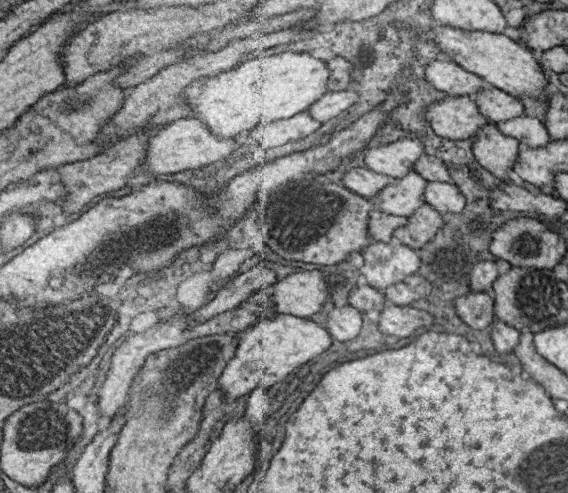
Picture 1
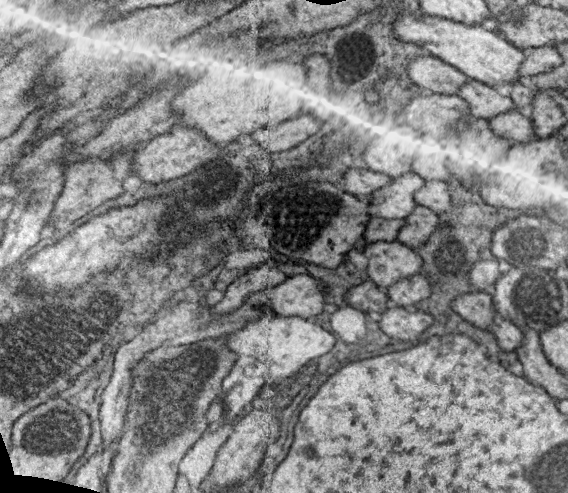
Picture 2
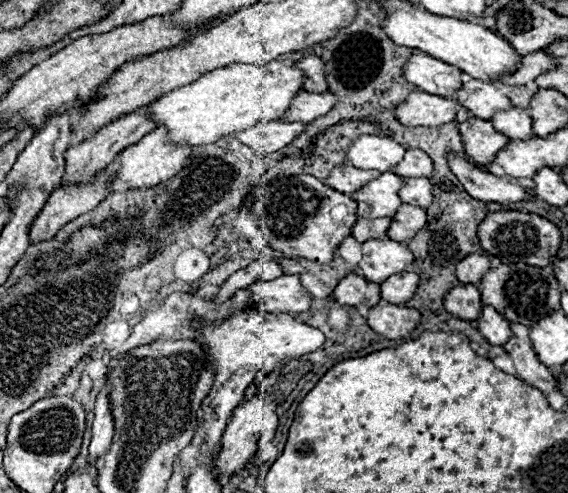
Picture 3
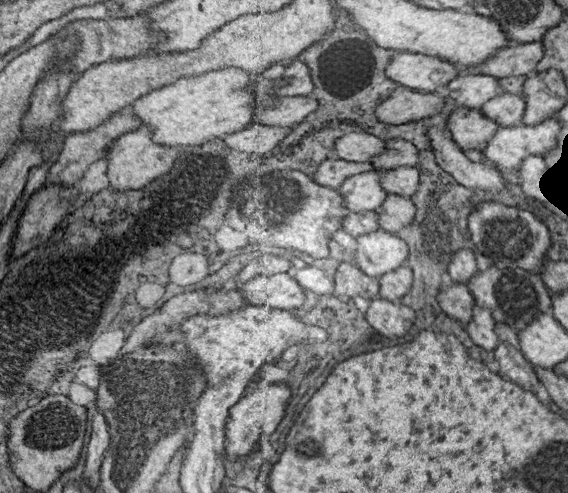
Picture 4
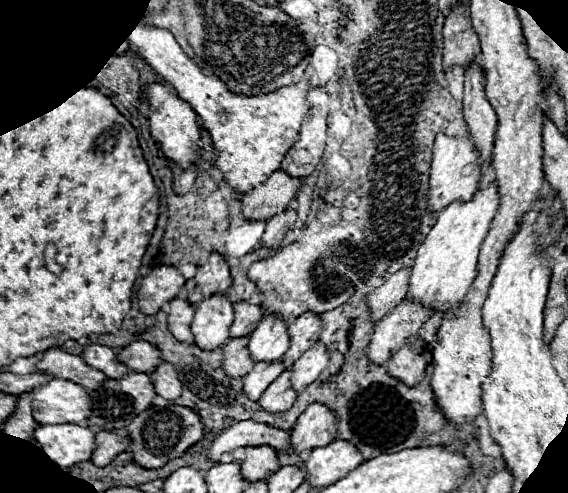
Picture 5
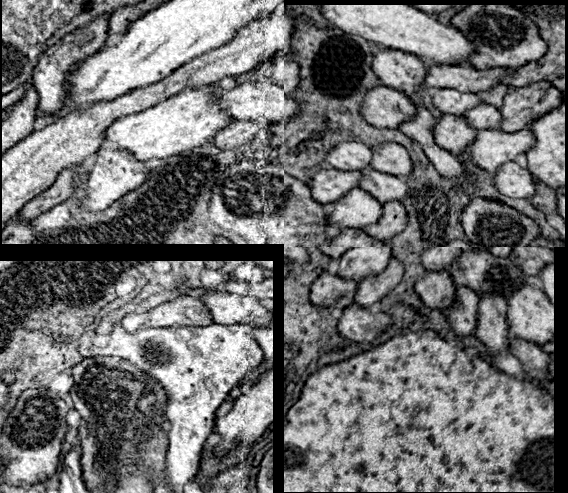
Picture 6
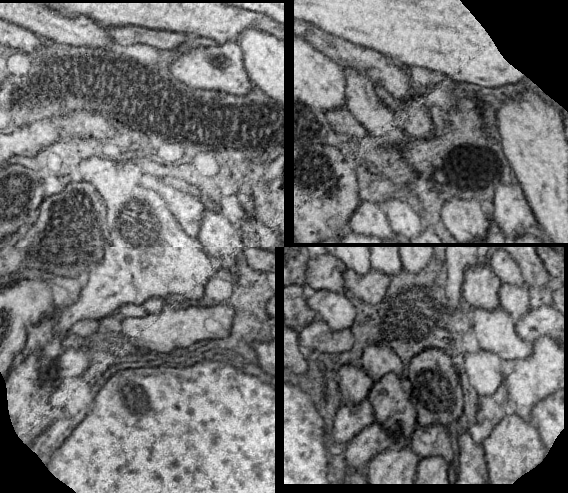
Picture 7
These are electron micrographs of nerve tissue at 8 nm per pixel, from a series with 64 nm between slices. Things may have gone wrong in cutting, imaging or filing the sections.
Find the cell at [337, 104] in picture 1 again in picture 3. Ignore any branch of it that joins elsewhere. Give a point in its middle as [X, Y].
[308, 107]

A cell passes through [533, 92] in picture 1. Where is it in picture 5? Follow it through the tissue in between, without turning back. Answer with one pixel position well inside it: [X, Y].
[412, 475]

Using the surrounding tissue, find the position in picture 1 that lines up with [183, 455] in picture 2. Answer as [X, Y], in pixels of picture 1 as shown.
[177, 453]

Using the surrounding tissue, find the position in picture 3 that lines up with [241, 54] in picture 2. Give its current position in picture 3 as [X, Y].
[249, 52]

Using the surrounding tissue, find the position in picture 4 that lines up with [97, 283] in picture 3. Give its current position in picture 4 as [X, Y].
[86, 296]

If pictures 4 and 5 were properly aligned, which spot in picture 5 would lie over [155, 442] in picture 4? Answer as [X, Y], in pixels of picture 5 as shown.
[201, 26]

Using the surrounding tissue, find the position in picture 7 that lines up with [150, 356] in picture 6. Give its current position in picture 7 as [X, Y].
[131, 224]

